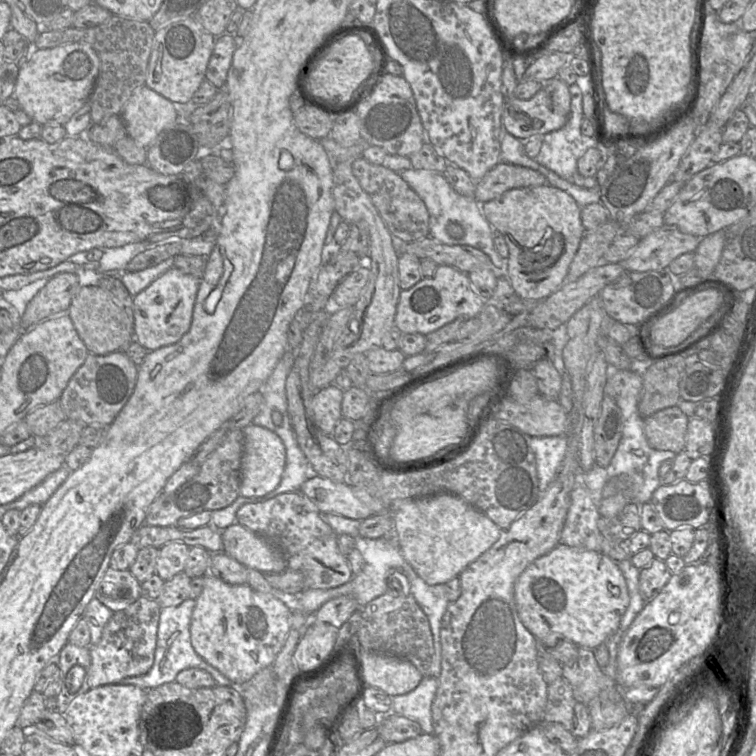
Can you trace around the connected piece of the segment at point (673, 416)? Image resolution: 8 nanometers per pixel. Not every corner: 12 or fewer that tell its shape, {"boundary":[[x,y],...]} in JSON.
{"boundary":[[678,406],[643,419],[649,446],[685,449],[689,417]]}

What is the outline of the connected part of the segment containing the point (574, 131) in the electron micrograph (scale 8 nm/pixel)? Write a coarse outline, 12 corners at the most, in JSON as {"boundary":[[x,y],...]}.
{"boundary":[[569,86],[566,124],[543,136],[539,165],[571,178],[593,144],[580,132],[582,91]]}

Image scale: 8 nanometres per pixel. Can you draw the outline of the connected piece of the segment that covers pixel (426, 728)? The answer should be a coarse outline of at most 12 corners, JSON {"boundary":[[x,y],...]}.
{"boundary":[[424,677],[392,697],[391,712],[434,734],[431,709],[438,678]]}

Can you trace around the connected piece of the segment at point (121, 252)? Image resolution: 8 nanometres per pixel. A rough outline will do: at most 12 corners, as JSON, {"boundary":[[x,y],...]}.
{"boundary":[[144,240],[103,249],[97,268],[121,278],[139,253],[160,244]]}

